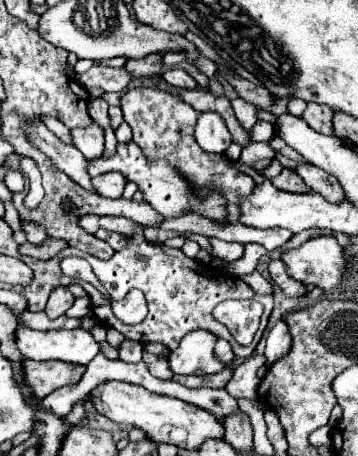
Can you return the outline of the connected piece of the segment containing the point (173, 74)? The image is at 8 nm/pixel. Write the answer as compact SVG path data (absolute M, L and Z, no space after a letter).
M173 67L173 69L167 69L163 71L161 75L169 85L177 87L177 89L197 89L197 83L188 73L185 73L183 69L179 67Z

